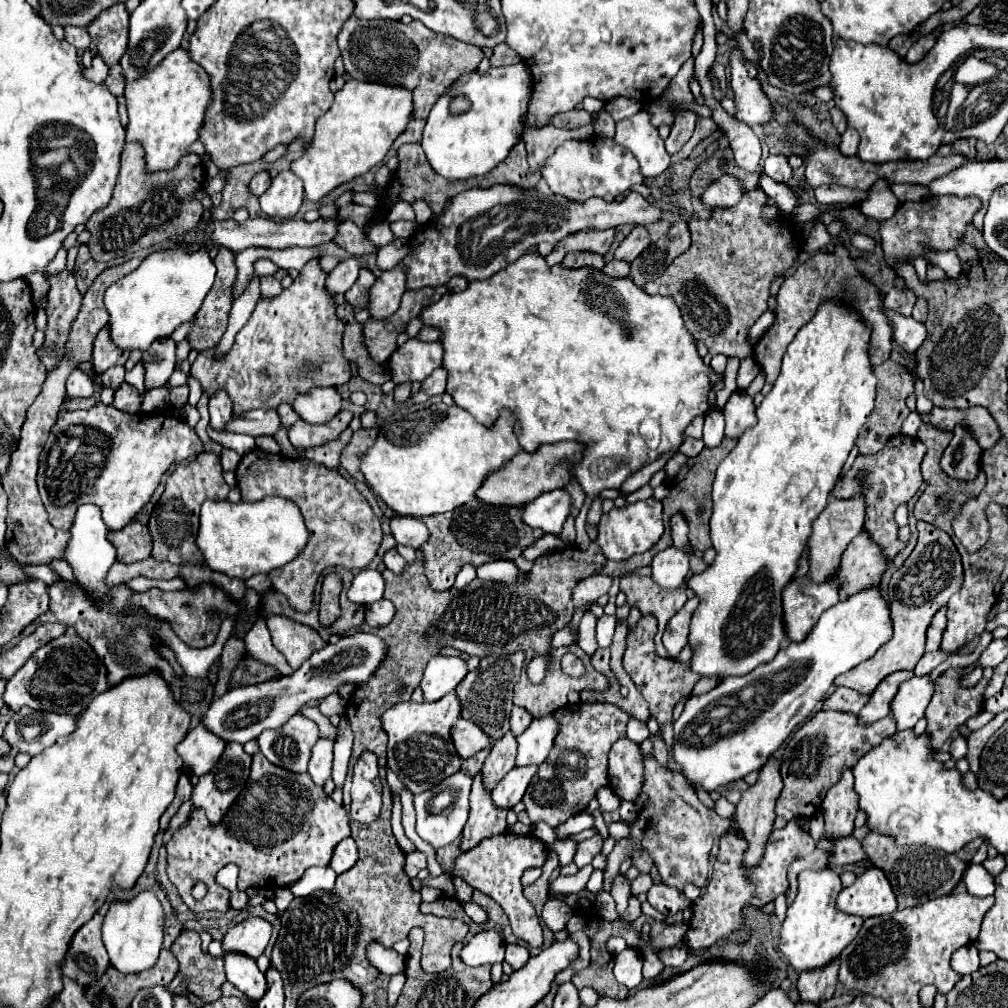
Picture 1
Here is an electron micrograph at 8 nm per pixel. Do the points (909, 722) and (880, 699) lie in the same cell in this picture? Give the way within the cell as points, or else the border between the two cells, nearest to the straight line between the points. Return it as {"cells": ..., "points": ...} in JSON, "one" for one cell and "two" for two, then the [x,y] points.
{"cells":"two","points":[[891,716],[890,703],[892,702],[892,699],[896,696],[900,683],[907,681],[909,678],[912,678],[914,676]]}

